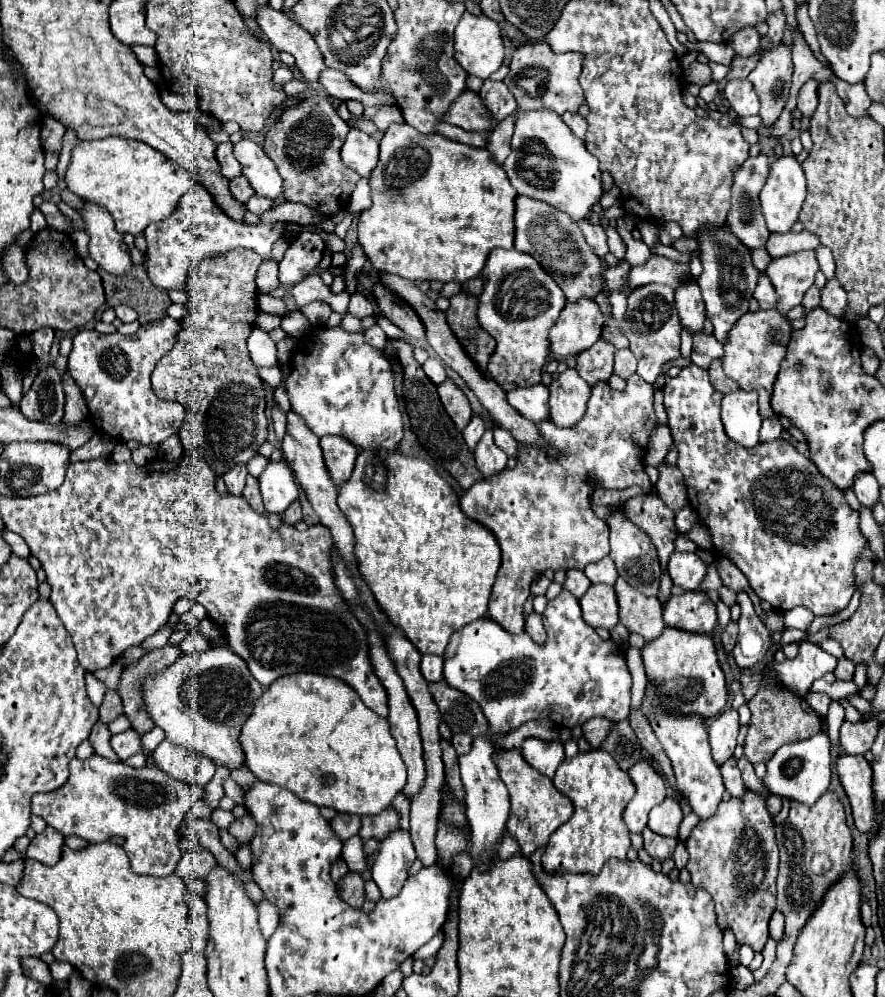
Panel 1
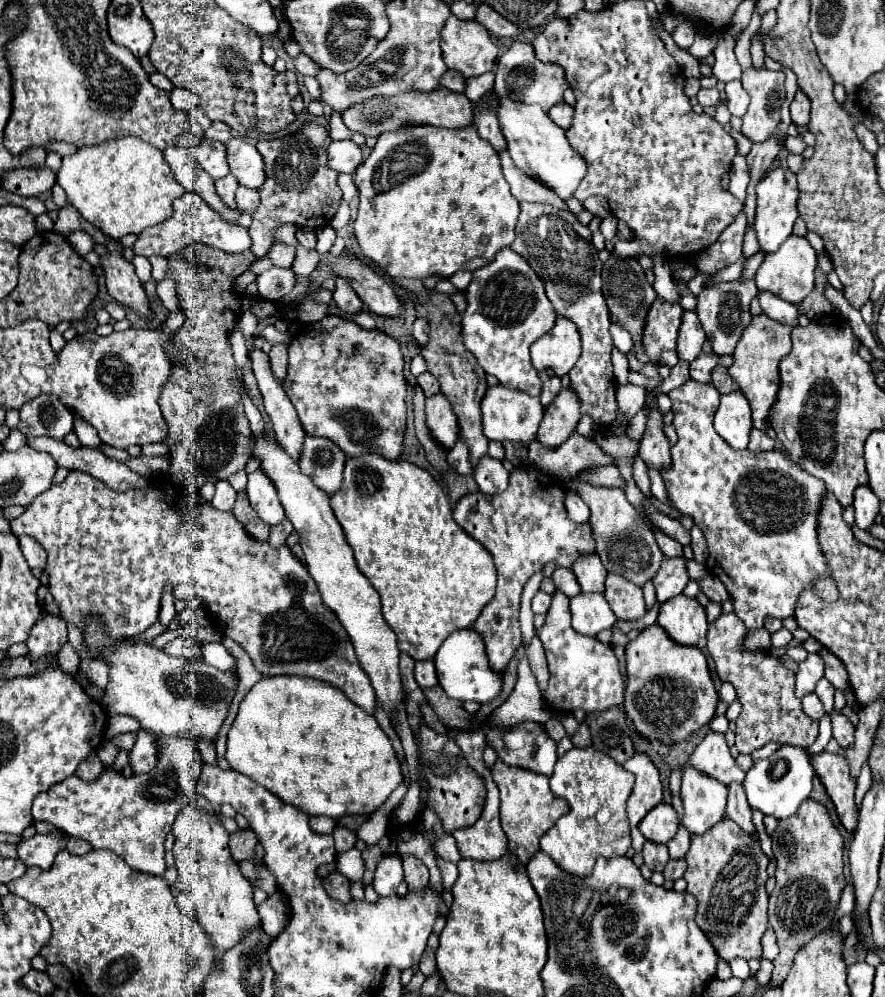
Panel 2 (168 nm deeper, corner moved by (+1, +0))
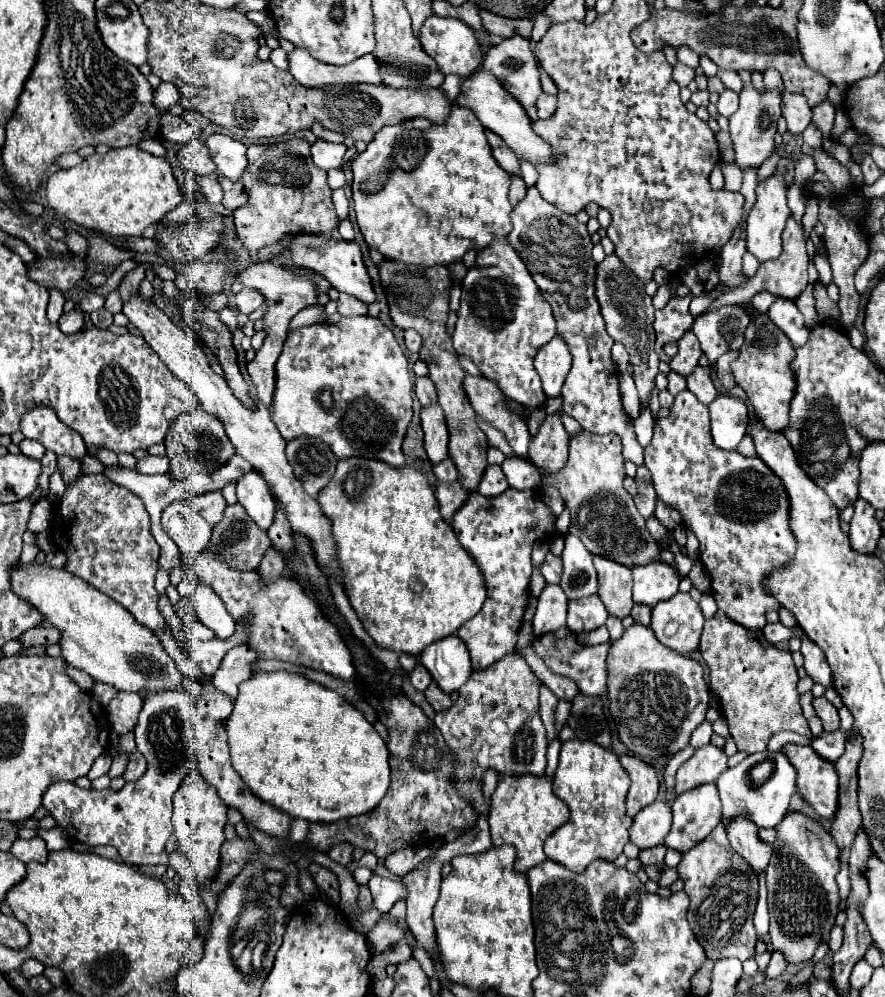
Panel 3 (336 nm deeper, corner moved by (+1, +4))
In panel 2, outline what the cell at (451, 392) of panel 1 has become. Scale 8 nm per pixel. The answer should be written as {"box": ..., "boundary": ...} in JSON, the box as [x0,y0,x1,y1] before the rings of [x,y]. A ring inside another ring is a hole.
{"box":[425,392,459,448],"boundary":[[[441,392],[429,396],[425,412],[427,426],[431,428],[435,440],[445,448],[453,448],[455,440],[459,438],[459,422],[455,418],[455,412],[451,412],[451,404],[447,404],[447,398]]]}

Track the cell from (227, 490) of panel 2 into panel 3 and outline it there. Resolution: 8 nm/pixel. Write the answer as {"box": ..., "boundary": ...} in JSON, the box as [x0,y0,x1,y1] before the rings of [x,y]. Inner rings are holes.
{"box":[187,492,225,526],"boundary":[[[209,492],[197,498],[187,500],[189,506],[193,510],[197,510],[211,526],[217,524],[223,518],[223,510],[225,510],[225,498],[221,496],[221,492]]]}

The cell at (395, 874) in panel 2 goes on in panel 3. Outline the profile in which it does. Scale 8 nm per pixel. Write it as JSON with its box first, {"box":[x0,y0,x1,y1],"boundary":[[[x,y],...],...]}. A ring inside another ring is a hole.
{"box":[367,874,407,914],"boundary":[[[375,874],[375,876],[371,876],[367,886],[373,894],[373,906],[383,914],[389,912],[395,902],[407,898],[405,880],[391,880],[391,878],[383,878],[383,876]]]}

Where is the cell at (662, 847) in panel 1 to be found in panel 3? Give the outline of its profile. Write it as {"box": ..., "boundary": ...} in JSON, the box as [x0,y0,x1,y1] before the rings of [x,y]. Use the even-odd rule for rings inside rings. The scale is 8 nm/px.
{"box":[639,846,667,866],"boundary":[[[665,846],[647,848],[647,850],[641,850],[641,852],[639,852],[639,860],[641,860],[643,866],[647,866],[647,864],[661,864],[663,858],[665,858],[665,852],[667,852]]]}

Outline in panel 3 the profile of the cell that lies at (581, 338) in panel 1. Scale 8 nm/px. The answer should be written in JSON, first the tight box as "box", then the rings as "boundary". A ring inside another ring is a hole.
{"box":[535,336,571,398],"boundary":[[[561,336],[547,342],[535,356],[535,370],[541,378],[543,392],[547,398],[557,398],[561,394],[563,380],[571,368],[569,346]]]}

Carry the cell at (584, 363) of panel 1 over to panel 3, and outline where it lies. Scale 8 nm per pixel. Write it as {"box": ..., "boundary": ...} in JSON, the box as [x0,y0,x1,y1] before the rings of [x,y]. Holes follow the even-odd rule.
{"box":[507,188,643,466],"boundary":[[[527,188],[527,196],[511,212],[513,230],[507,240],[517,250],[525,266],[529,268],[543,298],[551,304],[557,322],[557,334],[567,340],[571,348],[571,370],[561,390],[563,412],[573,416],[585,430],[593,434],[617,434],[623,444],[623,458],[641,466],[643,448],[639,446],[633,428],[627,422],[627,414],[621,406],[617,368],[611,362],[613,340],[605,332],[603,316],[595,298],[595,260],[591,258],[591,236],[585,224],[579,224],[575,216],[563,214],[545,202],[537,188]]]}

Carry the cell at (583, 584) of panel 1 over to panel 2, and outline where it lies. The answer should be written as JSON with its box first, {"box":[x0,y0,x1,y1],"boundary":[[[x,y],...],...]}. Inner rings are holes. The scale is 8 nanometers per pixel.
{"box":[551,568,581,598],"boundary":[[[557,568],[551,578],[553,578],[553,582],[555,582],[555,588],[561,590],[563,594],[567,594],[569,598],[581,594],[579,582],[575,580],[575,574],[571,572],[571,568]]]}

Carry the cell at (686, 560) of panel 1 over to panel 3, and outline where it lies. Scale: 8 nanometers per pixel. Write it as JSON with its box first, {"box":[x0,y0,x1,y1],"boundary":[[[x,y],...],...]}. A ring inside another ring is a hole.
{"box":[631,562,679,606],"boundary":[[[663,562],[639,564],[631,568],[633,574],[633,602],[655,606],[661,600],[667,600],[677,592],[679,574],[673,566]]]}

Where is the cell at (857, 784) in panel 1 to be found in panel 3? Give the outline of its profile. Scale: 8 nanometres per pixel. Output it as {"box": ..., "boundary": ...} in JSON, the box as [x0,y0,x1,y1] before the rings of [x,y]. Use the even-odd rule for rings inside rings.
{"box":[781,744,839,820],"boundary":[[[785,744],[781,752],[797,770],[797,792],[801,798],[811,804],[819,816],[833,820],[837,812],[839,790],[835,766],[827,760],[819,760],[815,750],[809,746]]]}

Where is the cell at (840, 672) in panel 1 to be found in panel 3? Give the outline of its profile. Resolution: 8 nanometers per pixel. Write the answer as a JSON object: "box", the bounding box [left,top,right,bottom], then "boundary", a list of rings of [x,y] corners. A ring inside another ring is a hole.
{"box":[801,636,833,688],"boundary":[[[807,636],[801,638],[801,654],[805,658],[805,672],[811,680],[815,680],[817,684],[823,684],[825,688],[833,686],[833,676],[831,676],[831,668],[825,660],[825,654],[821,652],[821,648],[817,644],[813,644]]]}

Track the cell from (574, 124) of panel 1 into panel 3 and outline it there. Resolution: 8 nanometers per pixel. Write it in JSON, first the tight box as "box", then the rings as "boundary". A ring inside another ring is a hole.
{"box":[535,94,555,118],"boundary":[[[543,94],[543,96],[539,96],[535,106],[537,106],[537,116],[547,118],[547,116],[551,116],[555,112],[555,96]]]}

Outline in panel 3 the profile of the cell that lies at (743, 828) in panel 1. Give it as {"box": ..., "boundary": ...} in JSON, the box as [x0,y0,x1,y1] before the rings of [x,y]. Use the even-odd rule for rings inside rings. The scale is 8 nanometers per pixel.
{"box":[677,824,759,958],"boundary":[[[717,824],[707,836],[707,840],[699,842],[695,848],[691,848],[691,852],[685,852],[677,872],[679,878],[685,882],[683,890],[691,900],[687,920],[707,958],[751,958],[755,954],[757,944],[753,914],[757,904],[759,880],[755,878],[755,872],[749,868],[749,864],[733,852],[727,840],[725,826]]]}

